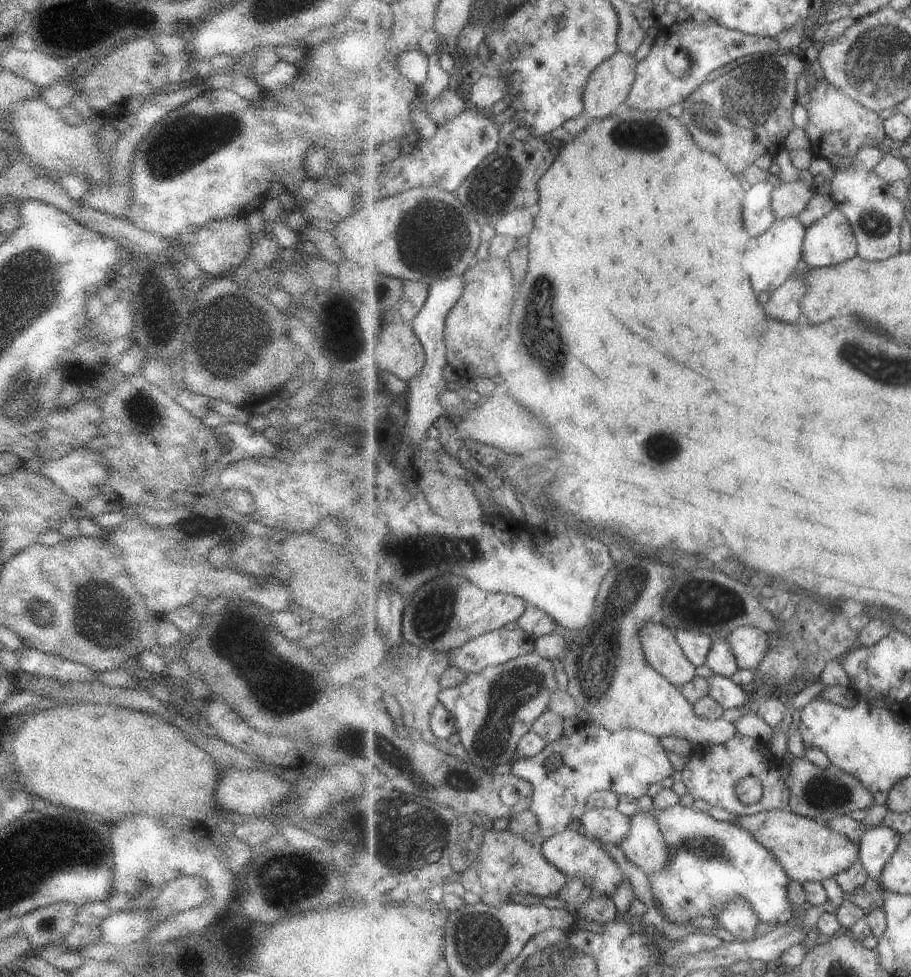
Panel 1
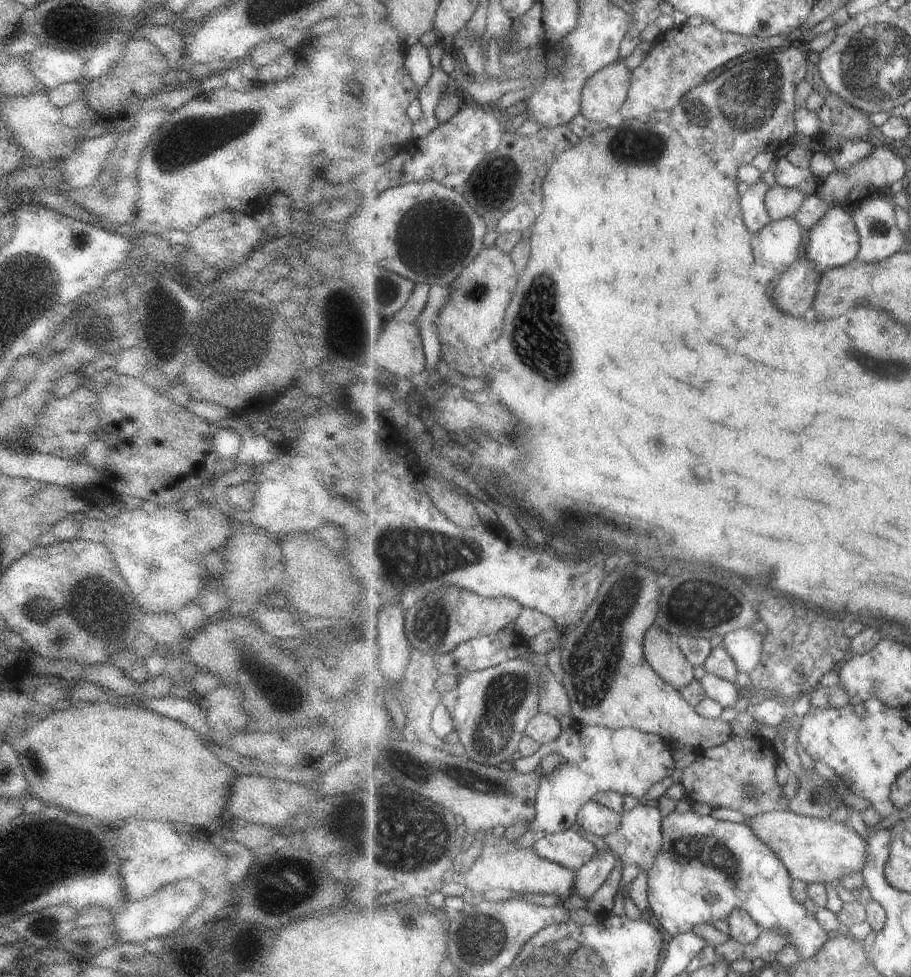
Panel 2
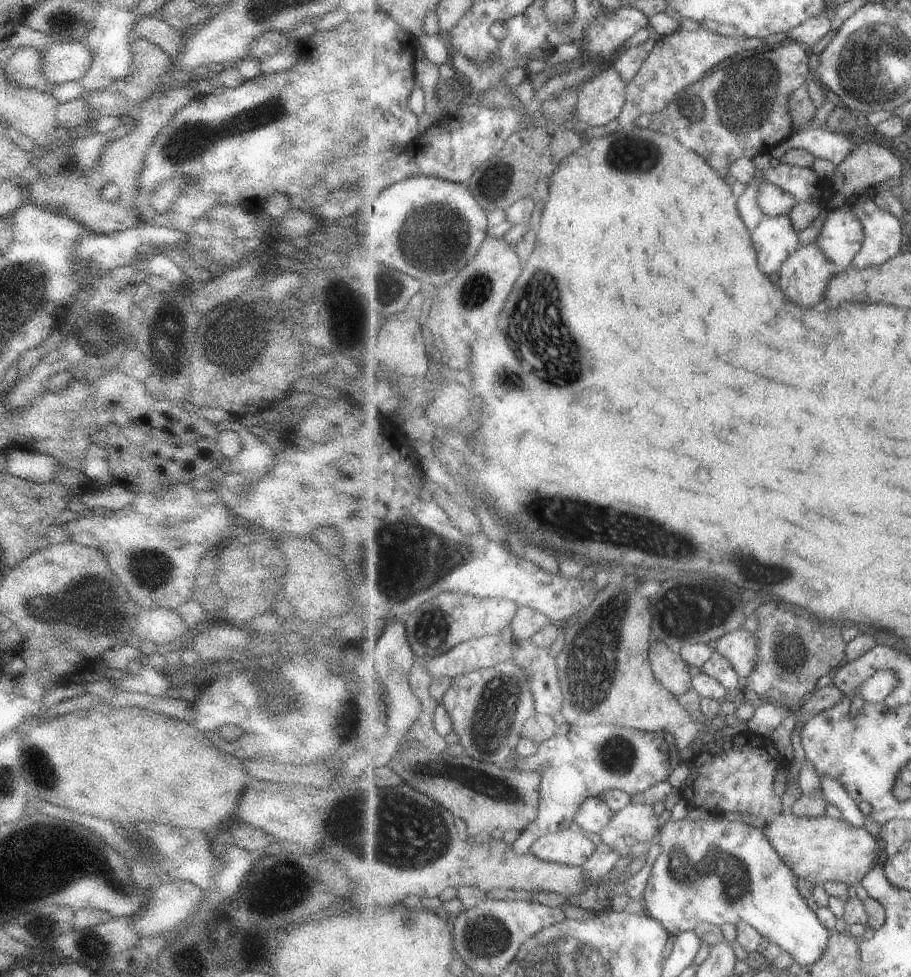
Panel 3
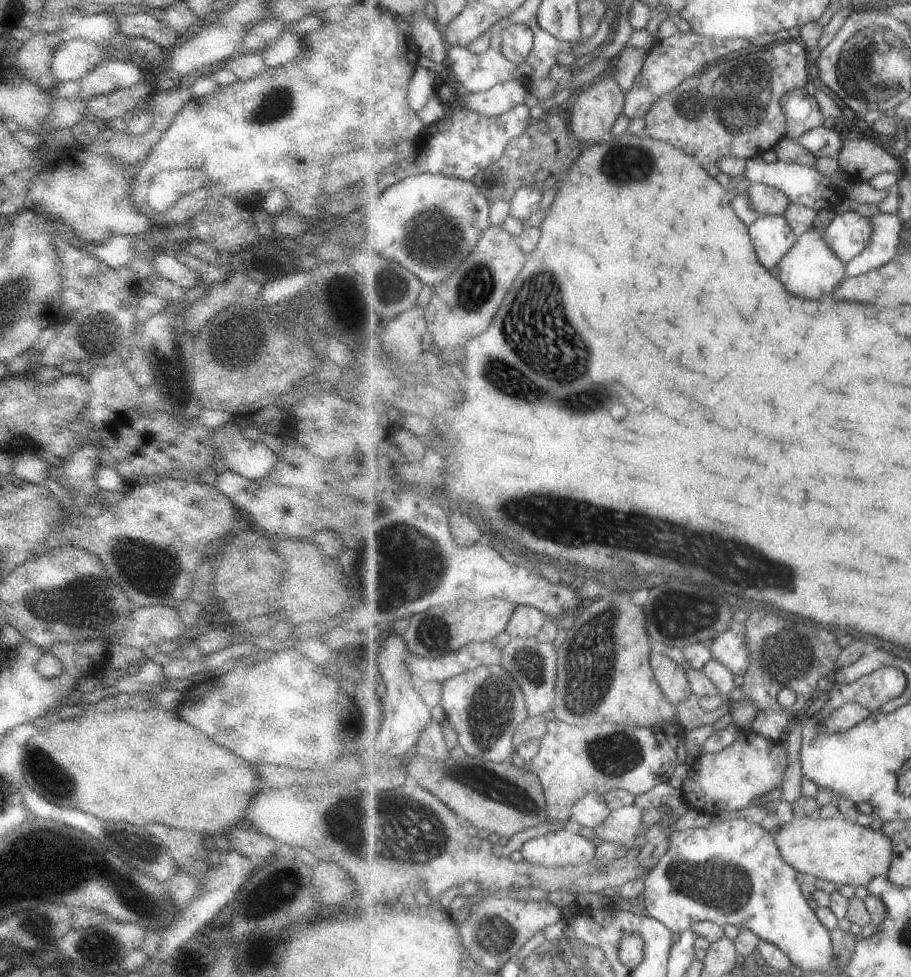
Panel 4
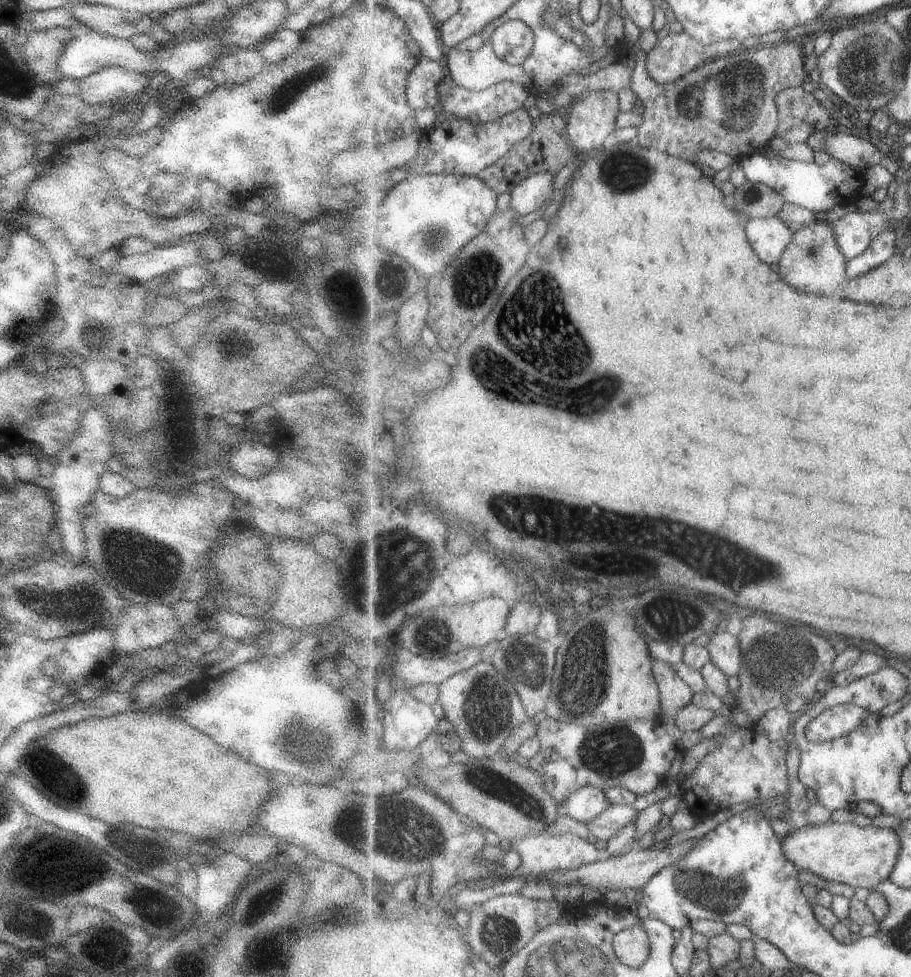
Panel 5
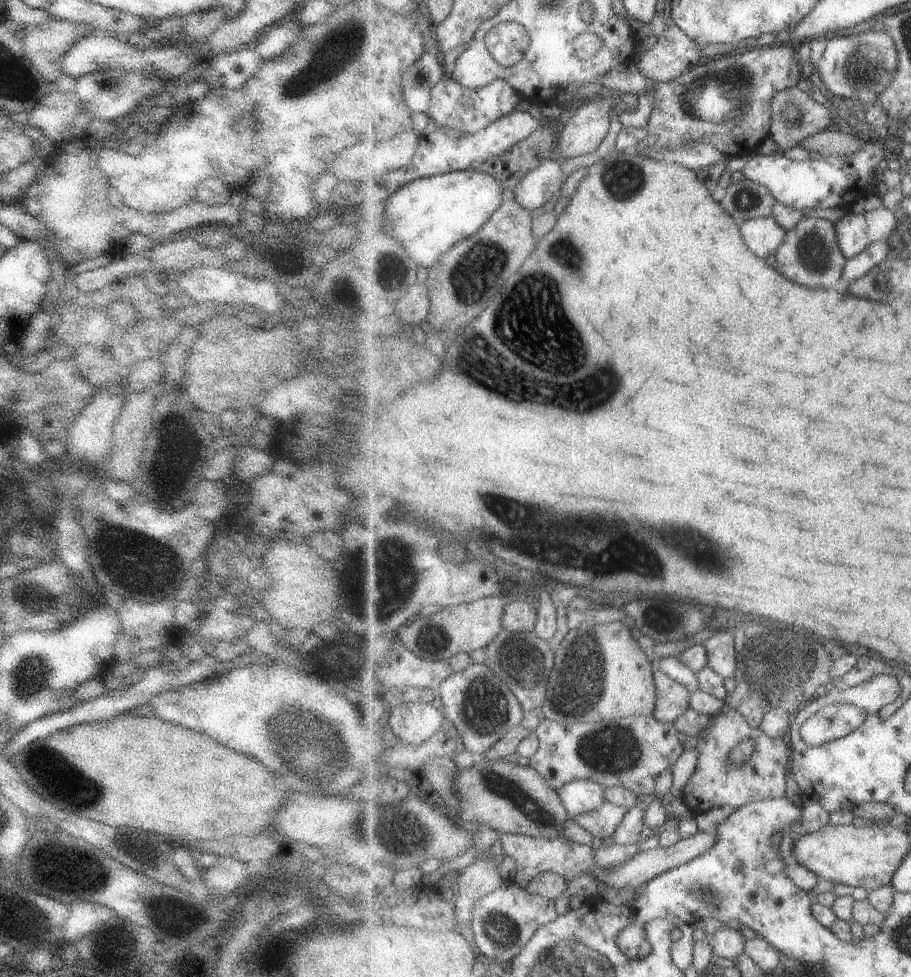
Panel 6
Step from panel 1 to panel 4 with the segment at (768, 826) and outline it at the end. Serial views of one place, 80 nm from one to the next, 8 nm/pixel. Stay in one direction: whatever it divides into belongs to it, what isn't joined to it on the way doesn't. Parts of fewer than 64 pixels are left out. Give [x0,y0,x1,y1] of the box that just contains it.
[774,814,894,887]

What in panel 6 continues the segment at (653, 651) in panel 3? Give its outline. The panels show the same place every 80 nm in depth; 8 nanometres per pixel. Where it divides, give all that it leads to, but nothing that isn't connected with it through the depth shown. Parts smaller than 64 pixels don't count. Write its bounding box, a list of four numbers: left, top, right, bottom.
[653,671,690,722]

